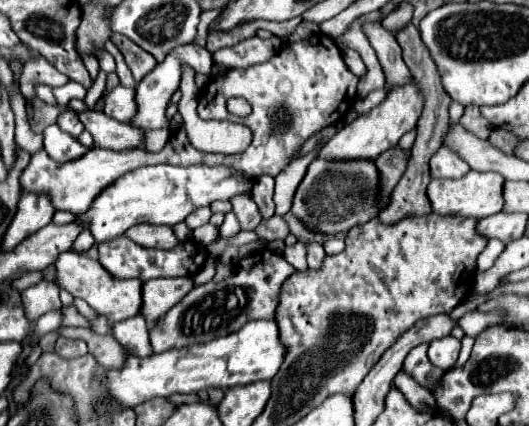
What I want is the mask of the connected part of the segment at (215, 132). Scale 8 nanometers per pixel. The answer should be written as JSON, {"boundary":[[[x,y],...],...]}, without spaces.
{"boundary":[[[185,68],[183,72],[183,78],[181,78],[181,92],[183,92],[183,98],[179,100],[179,114],[183,116],[183,126],[185,126],[185,132],[187,132],[187,138],[189,142],[199,150],[199,152],[215,152],[215,154],[241,154],[253,140],[253,134],[247,126],[243,124],[237,124],[237,122],[231,121],[205,121],[201,120],[197,116],[197,94],[199,94],[199,88],[195,86],[195,80],[193,80],[195,72],[191,68]]]}

